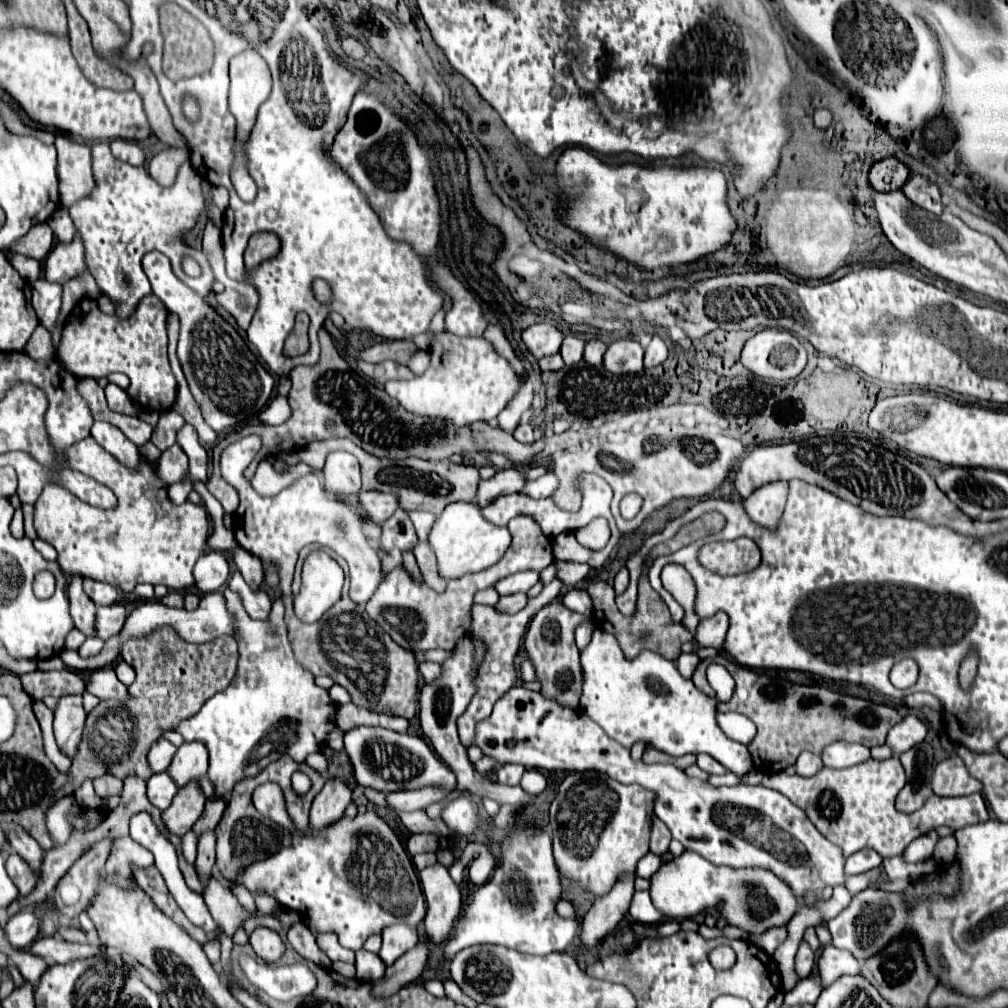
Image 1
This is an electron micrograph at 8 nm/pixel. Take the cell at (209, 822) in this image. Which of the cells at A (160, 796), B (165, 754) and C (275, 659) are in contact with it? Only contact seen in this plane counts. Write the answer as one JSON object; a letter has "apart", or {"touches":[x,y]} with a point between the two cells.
{"A":"apart","B":"apart","C":{"touches":[217,799]}}

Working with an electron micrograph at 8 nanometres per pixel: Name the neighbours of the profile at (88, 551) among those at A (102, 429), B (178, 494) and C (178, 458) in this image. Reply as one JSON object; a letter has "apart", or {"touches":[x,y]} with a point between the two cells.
{"A":{"touches":[114,456]},"B":{"touches":[171,499]},"C":{"touches":[159,477]}}

